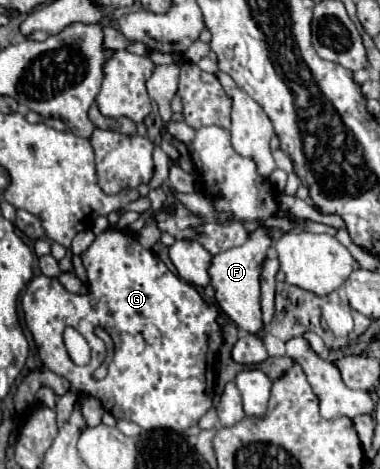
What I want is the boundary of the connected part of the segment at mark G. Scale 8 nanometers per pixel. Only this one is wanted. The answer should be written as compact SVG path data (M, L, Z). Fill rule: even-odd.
M107 229L97 235L81 259L89 277L89 295L69 293L57 279L39 275L31 279L21 297L25 323L35 339L43 365L65 377L71 383L71 389L83 395L95 395L115 419L133 421L143 429L173 429L177 433L197 425L213 403L215 383L213 375L207 373L207 353L211 343L215 343L213 349L221 347L221 329L215 321L217 309L211 303L205 303L193 285L173 275L153 251L143 249L133 237L127 237L117 229ZM65 325L87 335L93 335L95 327L105 327L111 335L115 341L115 359L109 363L105 379L93 379L93 359L87 367L79 367L69 359L63 345Z

